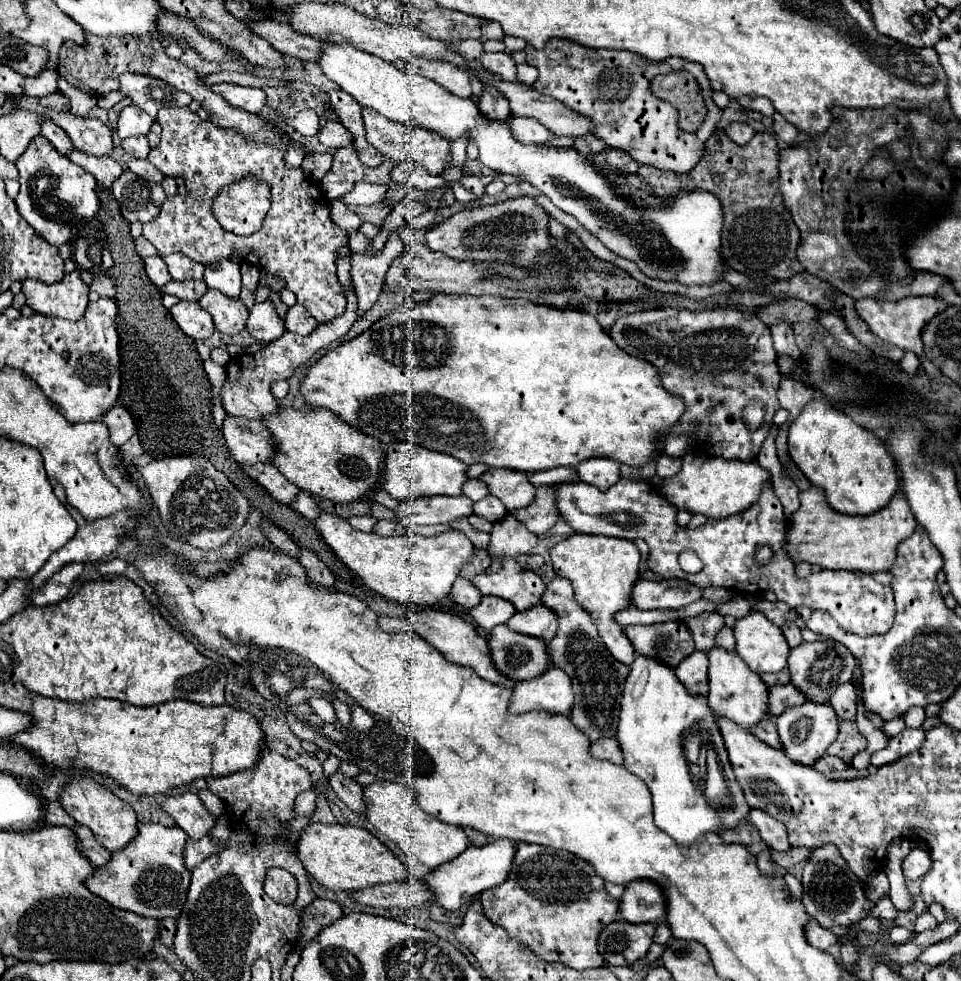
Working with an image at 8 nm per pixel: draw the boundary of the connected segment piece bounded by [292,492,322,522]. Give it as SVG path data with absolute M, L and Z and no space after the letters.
M300 492L300 496L298 496L298 500L294 502L294 506L292 506L296 512L300 512L304 518L308 518L310 522L316 522L318 520L318 516L320 516L320 508L314 504L314 500L312 500L312 496L308 494L308 492Z

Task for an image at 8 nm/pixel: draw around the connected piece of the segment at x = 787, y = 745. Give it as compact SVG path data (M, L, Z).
M806 702L802 706L786 708L786 712L782 712L776 720L776 728L780 734L780 742L784 746L784 752L792 762L804 764L804 766L814 766L814 762L838 738L838 724L840 724L840 718L836 716L834 708L830 708L830 704L818 704L818 702Z

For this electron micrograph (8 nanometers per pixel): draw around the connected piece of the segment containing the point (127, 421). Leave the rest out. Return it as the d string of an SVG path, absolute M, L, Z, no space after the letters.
M116 404L102 418L102 422L108 426L108 430L110 430L110 442L114 442L114 446L122 446L136 432L134 420L130 418L128 410L124 406L120 406L120 404Z

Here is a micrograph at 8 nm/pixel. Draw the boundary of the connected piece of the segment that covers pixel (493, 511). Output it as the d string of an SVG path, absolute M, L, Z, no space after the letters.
M490 494L484 500L474 502L474 514L482 516L490 522L498 522L498 520L502 520L502 516L506 516L506 508L502 508L502 502Z

